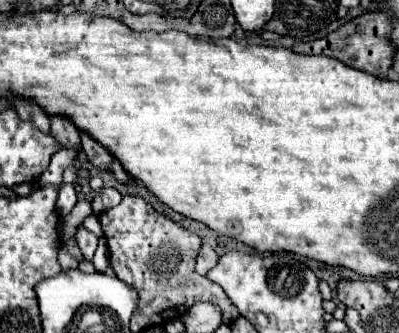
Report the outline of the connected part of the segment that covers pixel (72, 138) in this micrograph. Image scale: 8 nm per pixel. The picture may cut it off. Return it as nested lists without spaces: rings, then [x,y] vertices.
[[[50,116],[50,132],[56,136],[56,140],[60,140],[62,146],[74,146],[78,152],[82,150],[78,128],[66,116]]]

